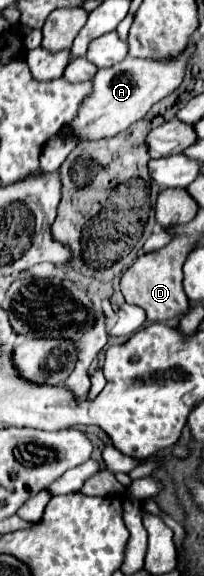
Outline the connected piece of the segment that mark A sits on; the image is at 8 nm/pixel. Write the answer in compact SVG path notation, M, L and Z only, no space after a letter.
M185 52L171 60L135 60L125 58L119 64L109 68L99 68L93 78L91 94L81 102L77 116L71 120L69 126L63 128L63 134L73 136L77 142L111 138L129 128L133 122L141 120L153 104L169 96L183 80L187 56Z

